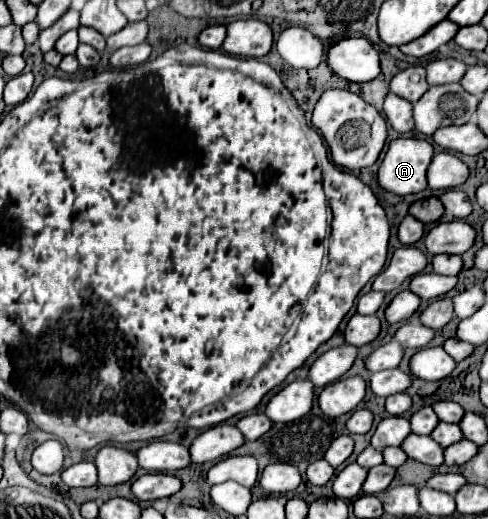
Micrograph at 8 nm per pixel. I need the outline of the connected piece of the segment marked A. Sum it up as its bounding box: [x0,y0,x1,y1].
[379,138,433,196]

